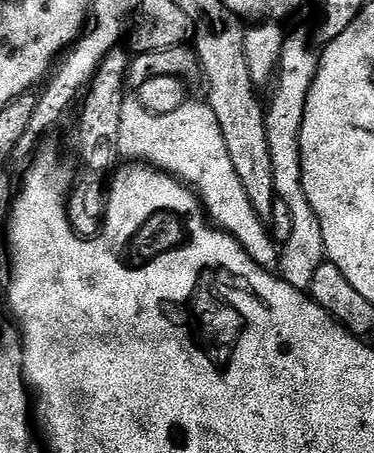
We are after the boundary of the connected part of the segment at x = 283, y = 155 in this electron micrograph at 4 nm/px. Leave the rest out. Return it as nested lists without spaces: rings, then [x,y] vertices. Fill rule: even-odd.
[[[287,38],[282,44],[282,59],[278,62],[276,78],[273,80],[274,92],[268,99],[266,128],[268,129],[268,145],[272,153],[272,165],[276,173],[276,189],[284,205],[292,209],[292,237],[281,248],[282,268],[280,274],[288,285],[309,292],[312,276],[326,259],[324,237],[320,233],[320,221],[316,213],[312,213],[312,205],[308,205],[308,197],[302,184],[302,158],[298,133],[302,130],[302,114],[308,101],[308,93],[314,84],[314,75],[318,72],[317,54],[310,52],[310,47],[302,39]]]

